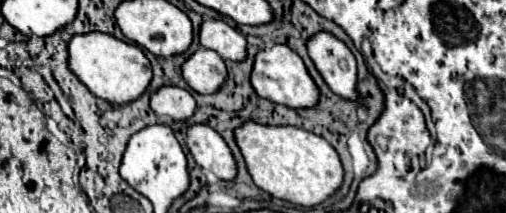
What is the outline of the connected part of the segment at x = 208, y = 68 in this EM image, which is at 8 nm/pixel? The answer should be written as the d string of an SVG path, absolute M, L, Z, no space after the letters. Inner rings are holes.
M198 49L182 63L182 77L194 91L210 95L222 87L226 67L218 53L210 49Z

